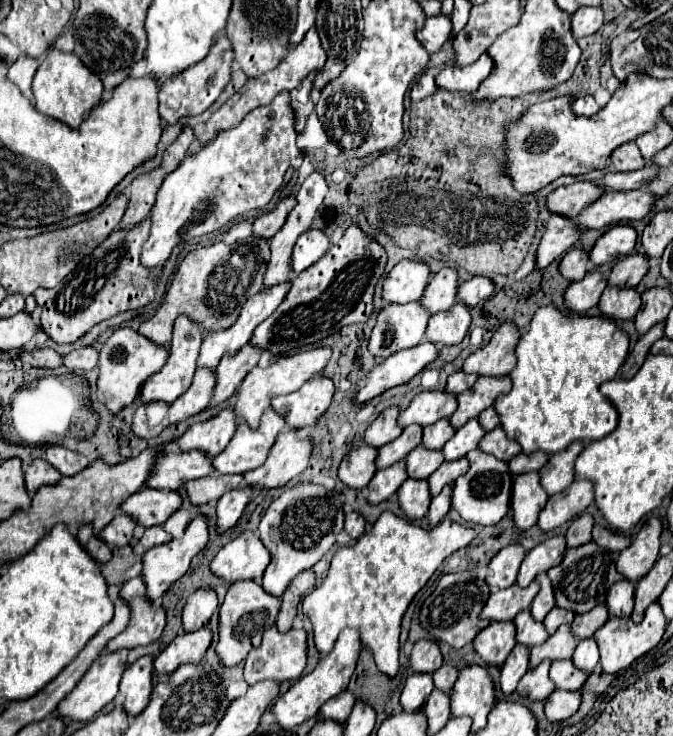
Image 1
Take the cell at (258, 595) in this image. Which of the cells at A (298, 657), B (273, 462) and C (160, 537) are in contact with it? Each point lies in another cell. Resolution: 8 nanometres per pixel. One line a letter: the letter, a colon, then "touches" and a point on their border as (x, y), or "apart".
A: touches (261, 641)
B: apart
C: apart

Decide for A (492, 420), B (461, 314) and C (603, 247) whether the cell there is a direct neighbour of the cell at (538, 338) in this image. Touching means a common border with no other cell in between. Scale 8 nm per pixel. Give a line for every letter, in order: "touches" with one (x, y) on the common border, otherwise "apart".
A: touches (498, 414)
B: apart
C: apart

